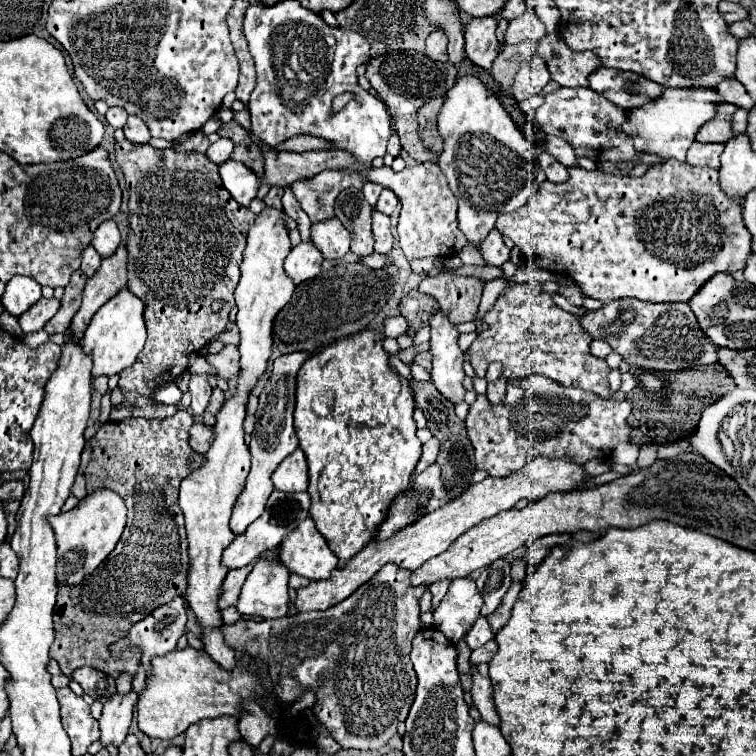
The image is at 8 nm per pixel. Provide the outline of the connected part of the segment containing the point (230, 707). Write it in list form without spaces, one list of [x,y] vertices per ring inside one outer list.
[[[171,650],[165,656],[151,658],[151,674],[147,674],[145,688],[137,702],[137,726],[149,738],[169,740],[183,734],[191,724],[203,718],[217,716],[241,716],[241,700],[261,700],[261,682],[249,672],[241,670],[239,664],[233,672],[219,668],[203,650]]]

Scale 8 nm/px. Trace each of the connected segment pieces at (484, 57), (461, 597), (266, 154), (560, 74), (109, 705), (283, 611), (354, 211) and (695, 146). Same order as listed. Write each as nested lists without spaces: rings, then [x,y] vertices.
[[[493,16],[487,18],[471,18],[465,24],[465,52],[467,58],[489,70],[495,56],[497,56],[497,38],[495,38],[495,28],[497,28],[497,20]]]
[[[455,578],[449,584],[449,590],[443,596],[439,608],[433,612],[433,626],[457,644],[465,636],[467,626],[477,620],[481,606],[483,598],[475,582],[471,578]]]
[[[261,148],[263,154],[263,178],[267,186],[287,188],[297,180],[313,178],[321,170],[329,168],[351,168],[355,158],[347,152],[335,150],[315,150],[315,152],[277,152],[271,148]]]
[[[557,34],[541,40],[541,54],[559,86],[587,86],[587,78],[601,64],[593,52],[573,52]]]
[[[131,690],[127,694],[117,692],[115,696],[111,696],[111,700],[107,700],[103,704],[103,714],[99,720],[103,746],[109,746],[109,744],[121,746],[123,744],[131,718],[133,718],[135,702],[137,702],[137,694],[135,694],[135,690]]]
[[[259,560],[247,576],[237,610],[263,620],[283,618],[289,612],[289,570],[281,562]]]
[[[347,190],[337,196],[335,216],[343,222],[343,226],[351,232],[351,252],[361,260],[373,254],[373,234],[371,234],[371,212],[373,208],[367,204],[361,192]]]
[[[693,142],[691,148],[687,150],[687,162],[691,166],[709,166],[709,168],[719,168],[719,156],[723,152],[725,144],[701,144]]]

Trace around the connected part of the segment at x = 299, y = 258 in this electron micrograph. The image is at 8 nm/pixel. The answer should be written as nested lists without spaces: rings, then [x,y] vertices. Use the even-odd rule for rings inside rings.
[[[303,242],[295,246],[285,258],[285,272],[295,284],[301,284],[319,274],[321,262],[323,262],[323,254],[315,248],[315,244]]]

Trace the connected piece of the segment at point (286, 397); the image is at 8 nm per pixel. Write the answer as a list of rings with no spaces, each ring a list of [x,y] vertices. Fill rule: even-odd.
[[[293,352],[293,354],[283,354],[273,362],[273,372],[265,384],[263,394],[259,396],[259,408],[255,412],[255,430],[251,434],[251,444],[249,444],[249,452],[251,452],[251,470],[245,482],[245,490],[241,492],[241,496],[237,498],[237,504],[233,508],[233,516],[231,516],[231,532],[235,536],[243,534],[247,530],[247,526],[251,522],[255,522],[255,518],[261,516],[261,512],[265,510],[267,498],[269,494],[275,490],[273,482],[271,482],[271,474],[275,472],[275,468],[283,462],[285,456],[289,456],[295,448],[297,448],[297,434],[293,428],[293,410],[295,410],[295,376],[303,364],[303,360],[307,360],[307,352]]]

